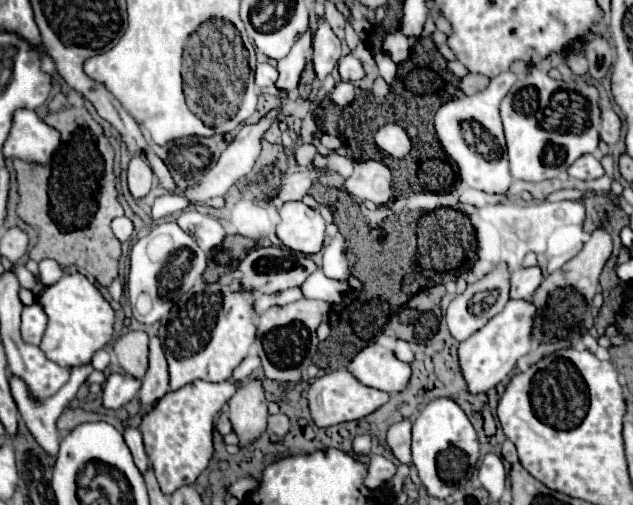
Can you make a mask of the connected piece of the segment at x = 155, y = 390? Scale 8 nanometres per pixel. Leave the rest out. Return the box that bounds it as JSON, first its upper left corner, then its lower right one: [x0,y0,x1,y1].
[139,338,169,406]

